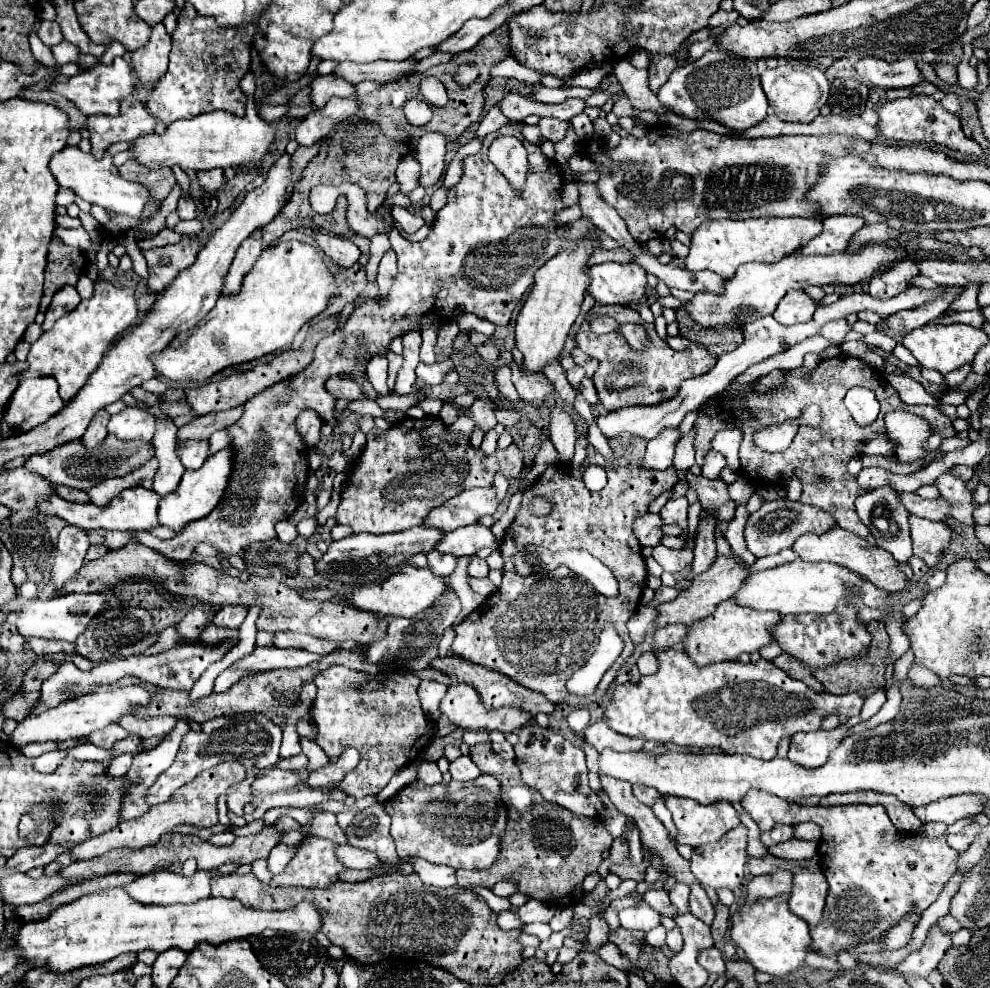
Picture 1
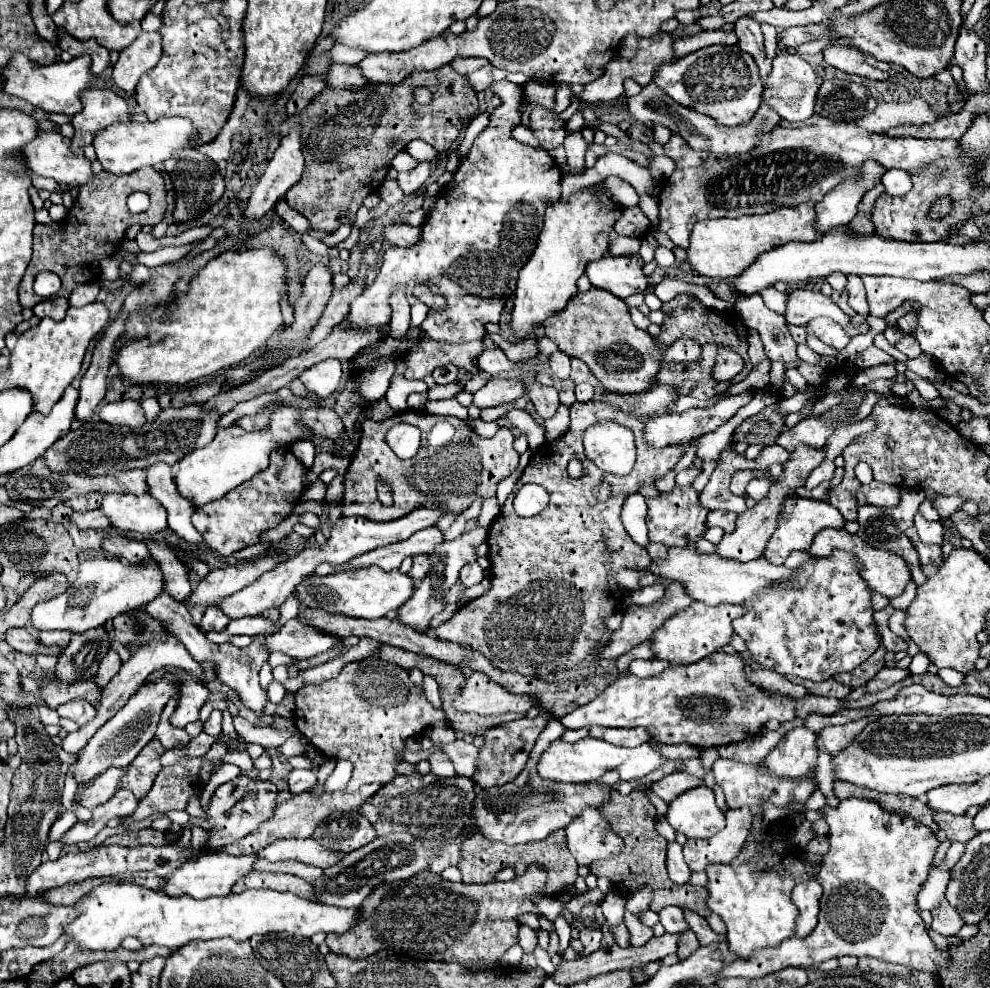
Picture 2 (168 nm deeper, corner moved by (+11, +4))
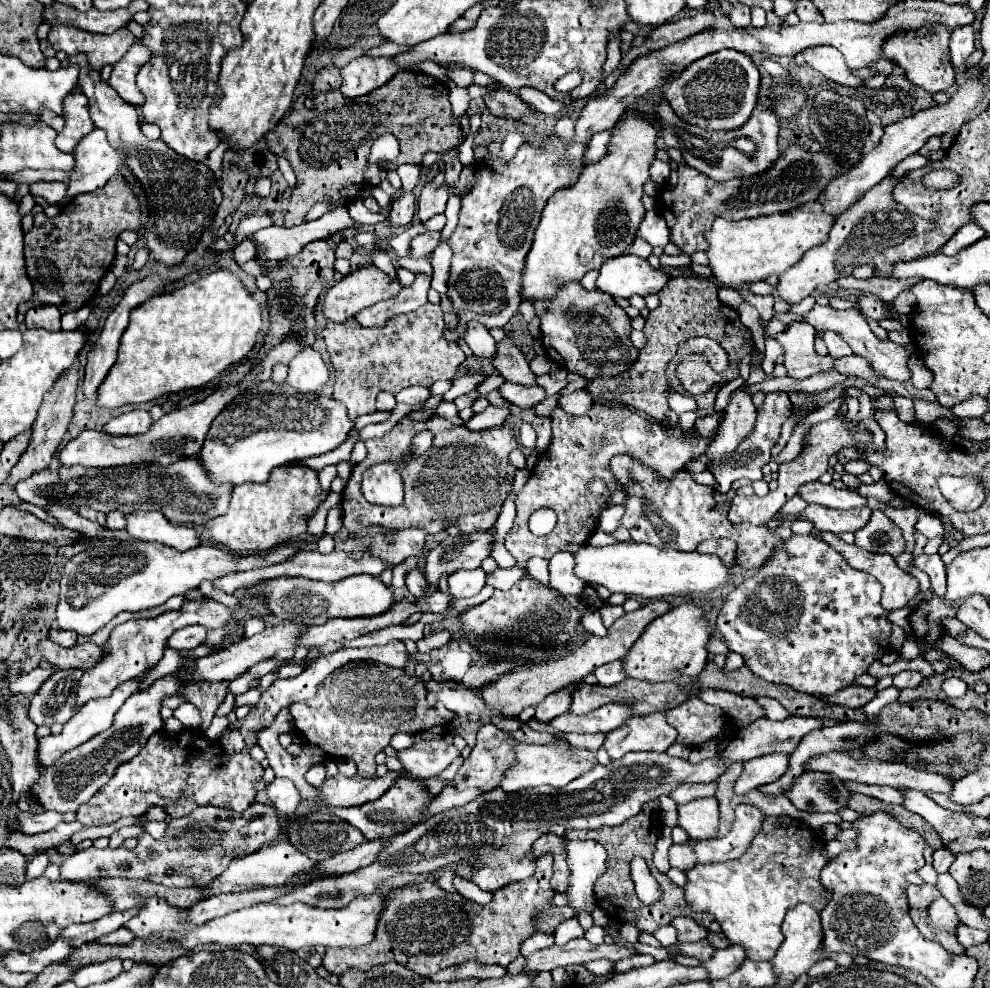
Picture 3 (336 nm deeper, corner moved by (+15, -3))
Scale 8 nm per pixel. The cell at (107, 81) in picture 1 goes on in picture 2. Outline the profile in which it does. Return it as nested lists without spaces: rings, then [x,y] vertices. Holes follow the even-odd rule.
[[[19,53],[9,63],[9,69],[1,69],[1,75],[7,79],[5,87],[3,87],[5,93],[21,97],[21,99],[25,99],[25,101],[49,111],[49,113],[65,113],[69,117],[73,117],[75,113],[79,113],[83,109],[81,95],[97,79],[97,75],[91,71],[91,57],[87,53],[81,55],[81,57],[71,59],[69,63],[55,61],[55,63],[45,65],[45,67],[33,65],[25,55]]]

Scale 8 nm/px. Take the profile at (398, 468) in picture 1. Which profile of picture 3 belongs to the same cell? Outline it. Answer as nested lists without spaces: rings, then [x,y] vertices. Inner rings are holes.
[[[405,416],[383,438],[365,440],[365,446],[367,458],[353,468],[351,478],[343,490],[343,528],[349,534],[357,534],[367,526],[421,528],[427,534],[437,534],[449,526],[457,526],[465,534],[483,532],[485,528],[493,528],[501,512],[501,506],[513,488],[515,466],[509,462],[507,456],[511,450],[517,448],[517,440],[515,430],[507,424],[473,432],[467,426],[457,426],[441,416],[433,416],[427,422],[415,422]],[[421,430],[431,430],[435,434],[433,448],[427,454],[417,456],[409,466],[403,468],[403,504],[391,508],[373,506],[367,500],[363,500],[361,474],[377,462],[397,460],[399,456],[403,456],[409,450],[411,438]]]

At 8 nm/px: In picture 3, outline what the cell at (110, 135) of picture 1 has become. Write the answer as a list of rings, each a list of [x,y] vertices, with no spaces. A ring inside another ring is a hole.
[[[81,92],[65,96],[65,106],[63,106],[63,118],[65,118],[65,128],[57,134],[55,146],[61,152],[73,152],[77,142],[87,136],[95,126],[89,116],[89,106],[87,106],[87,96]]]

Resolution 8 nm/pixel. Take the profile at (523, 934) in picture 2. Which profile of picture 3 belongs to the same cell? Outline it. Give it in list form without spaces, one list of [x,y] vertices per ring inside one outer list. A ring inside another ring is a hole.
[[[535,932],[521,944],[521,954],[527,958],[529,954],[533,954],[533,952],[537,952],[541,948],[547,948],[547,946],[553,946],[553,934]]]

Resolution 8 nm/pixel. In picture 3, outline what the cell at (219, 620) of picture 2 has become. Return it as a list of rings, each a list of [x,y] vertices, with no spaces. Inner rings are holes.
[[[197,626],[181,628],[181,630],[173,632],[173,636],[169,636],[165,646],[171,650],[193,650],[205,640],[205,632],[207,632],[207,628],[197,628]]]

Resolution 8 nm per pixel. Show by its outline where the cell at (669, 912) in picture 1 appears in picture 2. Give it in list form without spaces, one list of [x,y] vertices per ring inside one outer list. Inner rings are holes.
[[[663,907],[659,911],[659,919],[661,919],[661,925],[665,927],[667,933],[681,933],[685,929],[689,929],[685,925],[685,919],[683,919],[683,911],[679,907]]]

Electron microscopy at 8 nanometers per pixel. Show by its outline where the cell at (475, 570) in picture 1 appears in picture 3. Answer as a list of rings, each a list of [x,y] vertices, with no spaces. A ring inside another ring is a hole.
[[[481,568],[461,570],[461,572],[453,572],[449,576],[449,594],[453,598],[475,596],[483,586],[485,586],[485,574],[481,572]]]

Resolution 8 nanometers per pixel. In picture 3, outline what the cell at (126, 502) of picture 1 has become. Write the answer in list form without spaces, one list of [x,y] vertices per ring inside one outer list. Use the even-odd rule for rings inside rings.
[[[131,512],[127,514],[127,530],[131,538],[161,542],[179,552],[187,552],[201,544],[199,534],[191,526],[175,526],[161,512]]]

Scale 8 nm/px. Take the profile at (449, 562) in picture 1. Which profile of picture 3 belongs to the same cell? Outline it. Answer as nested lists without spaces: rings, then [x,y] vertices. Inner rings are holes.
[[[411,570],[411,572],[407,574],[405,584],[407,584],[409,592],[411,592],[415,598],[423,598],[423,596],[427,594],[427,588],[429,588],[429,586],[427,586],[427,580],[425,580],[423,574],[417,572],[417,570]]]

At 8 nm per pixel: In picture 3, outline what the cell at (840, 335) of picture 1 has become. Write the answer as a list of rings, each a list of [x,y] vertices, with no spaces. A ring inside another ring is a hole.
[[[825,332],[825,344],[827,344],[827,348],[829,348],[829,354],[833,356],[833,358],[843,358],[843,356],[851,356],[853,354],[853,350],[851,350],[851,346],[845,342],[845,340],[841,340],[841,336],[837,334],[837,332]]]

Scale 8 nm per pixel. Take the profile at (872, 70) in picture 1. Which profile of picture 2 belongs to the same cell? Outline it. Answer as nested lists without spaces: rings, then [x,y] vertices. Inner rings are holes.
[[[831,41],[829,47],[823,51],[823,57],[829,65],[845,71],[845,73],[855,73],[867,79],[875,79],[875,81],[887,81],[889,75],[885,71],[879,71],[875,67],[871,67],[865,61],[865,55],[857,49],[849,49],[845,43],[839,41]]]

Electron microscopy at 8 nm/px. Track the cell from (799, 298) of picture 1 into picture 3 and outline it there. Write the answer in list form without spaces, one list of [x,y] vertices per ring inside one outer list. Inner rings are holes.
[[[815,304],[815,308],[809,314],[805,314],[805,322],[809,322],[817,330],[839,332],[849,342],[849,346],[853,348],[853,352],[857,356],[865,358],[879,376],[885,376],[885,378],[891,378],[891,380],[897,380],[897,382],[911,380],[911,370],[907,366],[909,352],[903,346],[899,346],[899,344],[895,344],[891,340],[879,340],[871,332],[871,328],[867,326],[867,322],[863,320],[863,316],[857,310],[833,310],[831,306],[819,306],[819,304]]]

